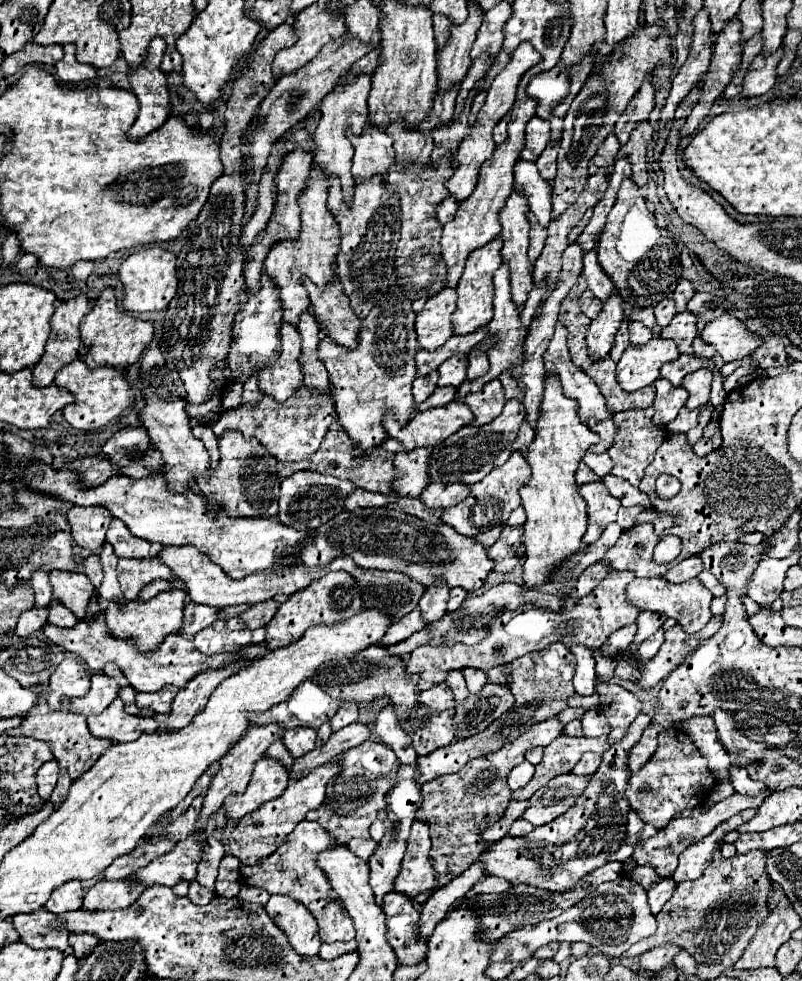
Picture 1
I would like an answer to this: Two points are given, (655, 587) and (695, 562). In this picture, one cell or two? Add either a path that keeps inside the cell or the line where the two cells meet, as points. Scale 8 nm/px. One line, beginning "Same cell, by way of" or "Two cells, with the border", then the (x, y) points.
Two cells, with the border (664, 577), (670, 584), (684, 583), (689, 579), (697, 578)

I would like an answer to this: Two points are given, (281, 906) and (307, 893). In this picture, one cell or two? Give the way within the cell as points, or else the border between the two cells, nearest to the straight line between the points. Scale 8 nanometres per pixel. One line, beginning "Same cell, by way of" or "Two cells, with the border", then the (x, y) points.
Two cells, with the border (270, 895), (286, 895), (291, 899), (301, 901), (317, 920), (318, 934), (322, 943)

